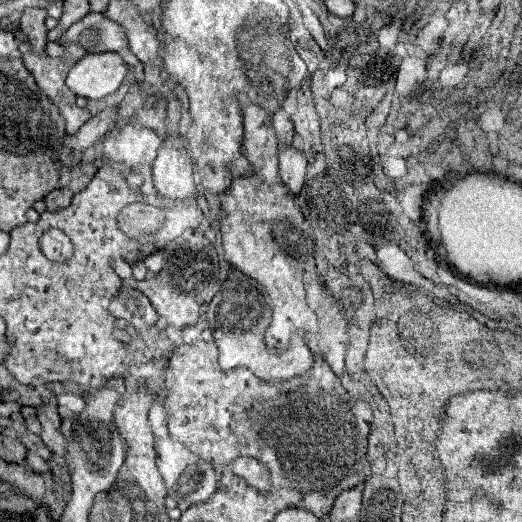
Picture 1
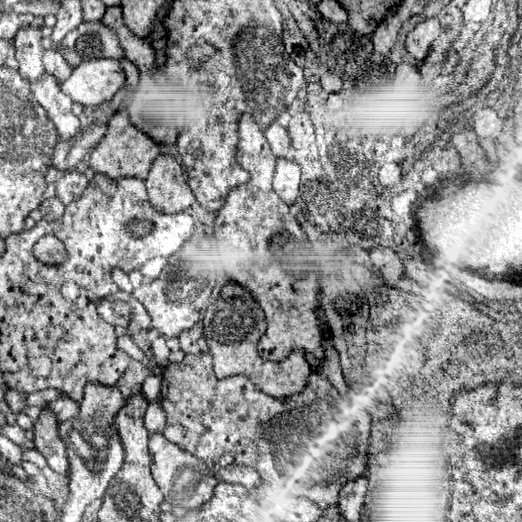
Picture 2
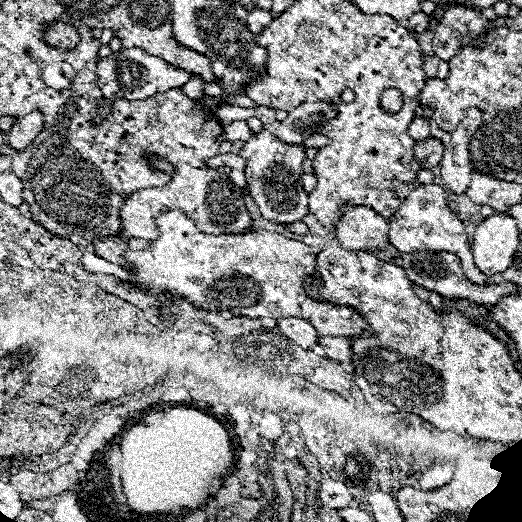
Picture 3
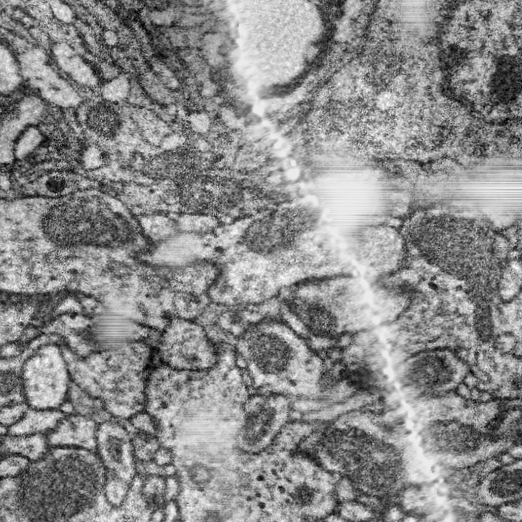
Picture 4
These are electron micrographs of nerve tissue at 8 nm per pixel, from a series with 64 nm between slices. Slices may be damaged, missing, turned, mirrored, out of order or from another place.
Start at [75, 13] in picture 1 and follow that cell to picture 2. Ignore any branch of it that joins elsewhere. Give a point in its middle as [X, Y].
[70, 17]

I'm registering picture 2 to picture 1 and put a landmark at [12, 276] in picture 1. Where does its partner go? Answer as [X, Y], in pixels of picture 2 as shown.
[7, 283]

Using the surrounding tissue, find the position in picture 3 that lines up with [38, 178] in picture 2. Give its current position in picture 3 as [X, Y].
[453, 138]

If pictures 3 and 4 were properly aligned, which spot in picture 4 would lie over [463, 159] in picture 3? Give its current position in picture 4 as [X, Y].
[108, 447]

